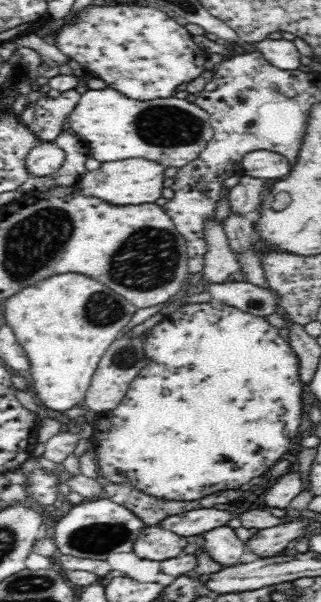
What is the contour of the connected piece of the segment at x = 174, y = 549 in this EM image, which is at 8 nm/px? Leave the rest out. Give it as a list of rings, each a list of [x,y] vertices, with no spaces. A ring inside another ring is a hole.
[[[160,525],[143,526],[133,542],[133,553],[147,560],[162,561],[182,554],[187,546],[187,537],[179,536]]]

